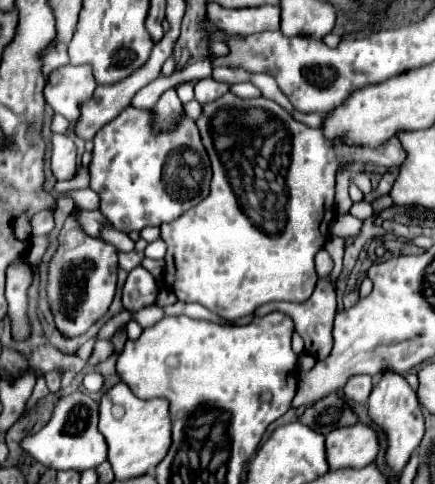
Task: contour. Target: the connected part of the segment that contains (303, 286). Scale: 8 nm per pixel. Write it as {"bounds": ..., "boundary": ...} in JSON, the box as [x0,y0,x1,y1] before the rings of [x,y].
{"bounds":[162,77,338,319],"boundary":[[[212,77],[196,81],[194,89],[200,105],[214,99],[218,101],[218,105],[204,105],[202,115],[196,121],[202,143],[206,145],[212,161],[214,177],[210,195],[204,201],[188,213],[182,213],[178,219],[162,225],[162,239],[168,245],[166,287],[176,293],[180,301],[200,303],[226,319],[244,317],[270,301],[306,301],[318,281],[314,255],[328,241],[328,227],[334,219],[334,179],[338,171],[338,157],[334,149],[324,139],[322,129],[298,123],[288,111],[266,97],[240,99],[226,93],[230,83],[220,83]]]}

